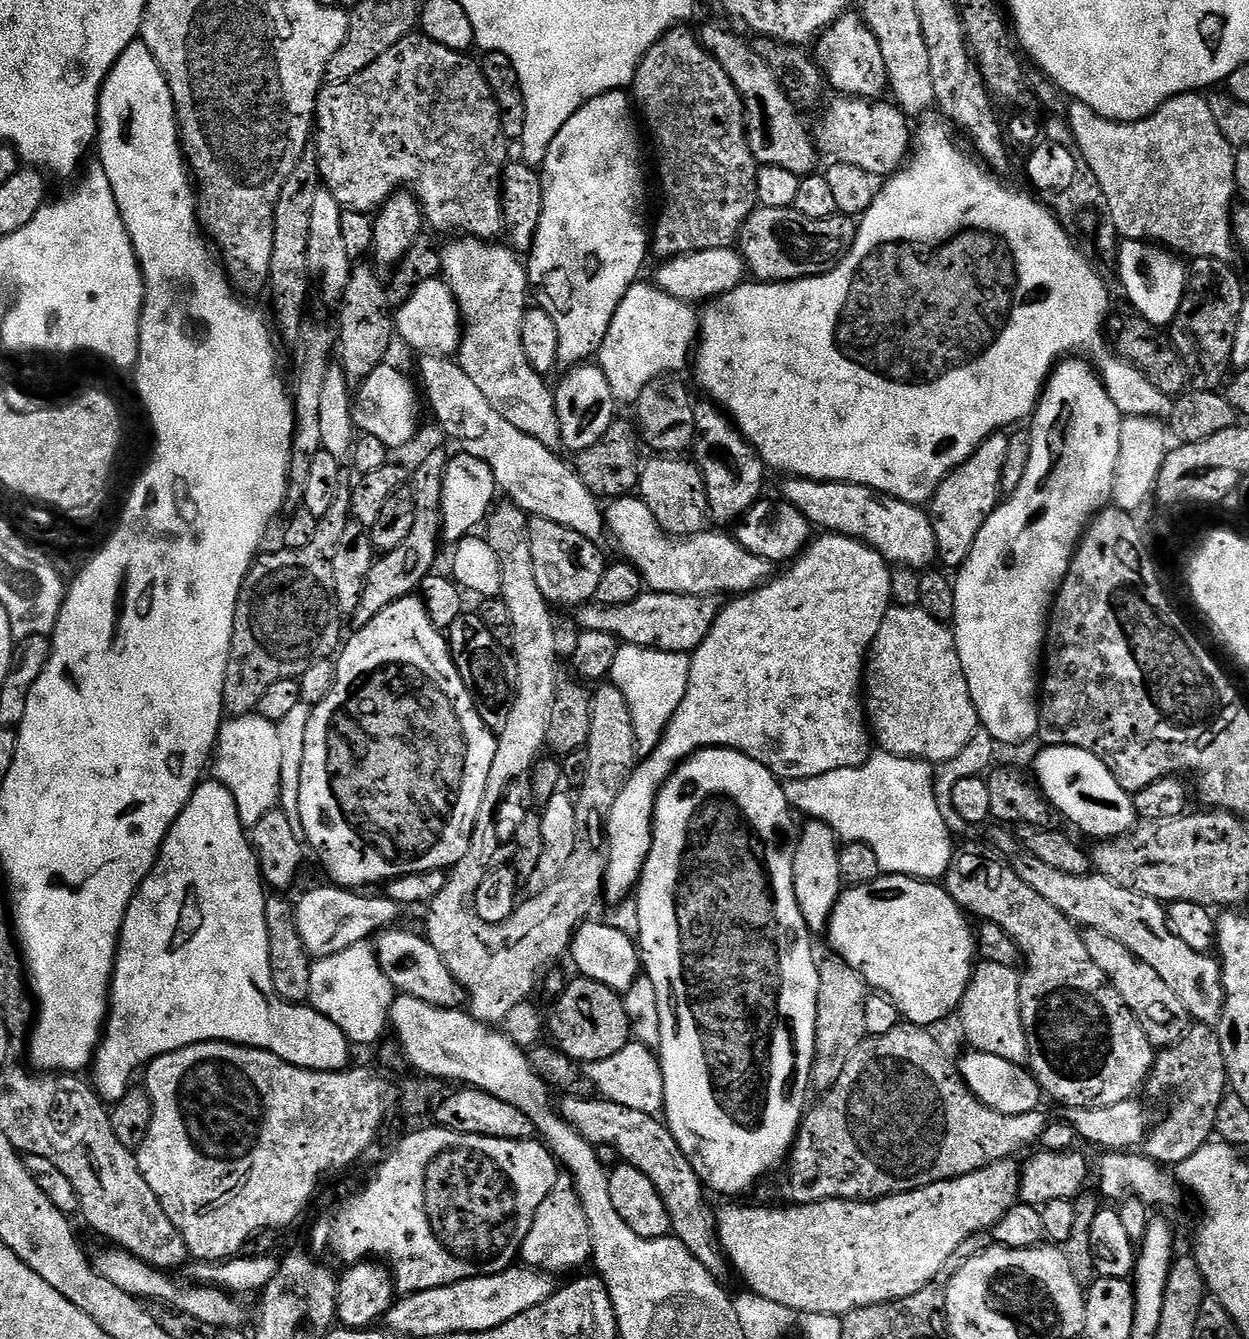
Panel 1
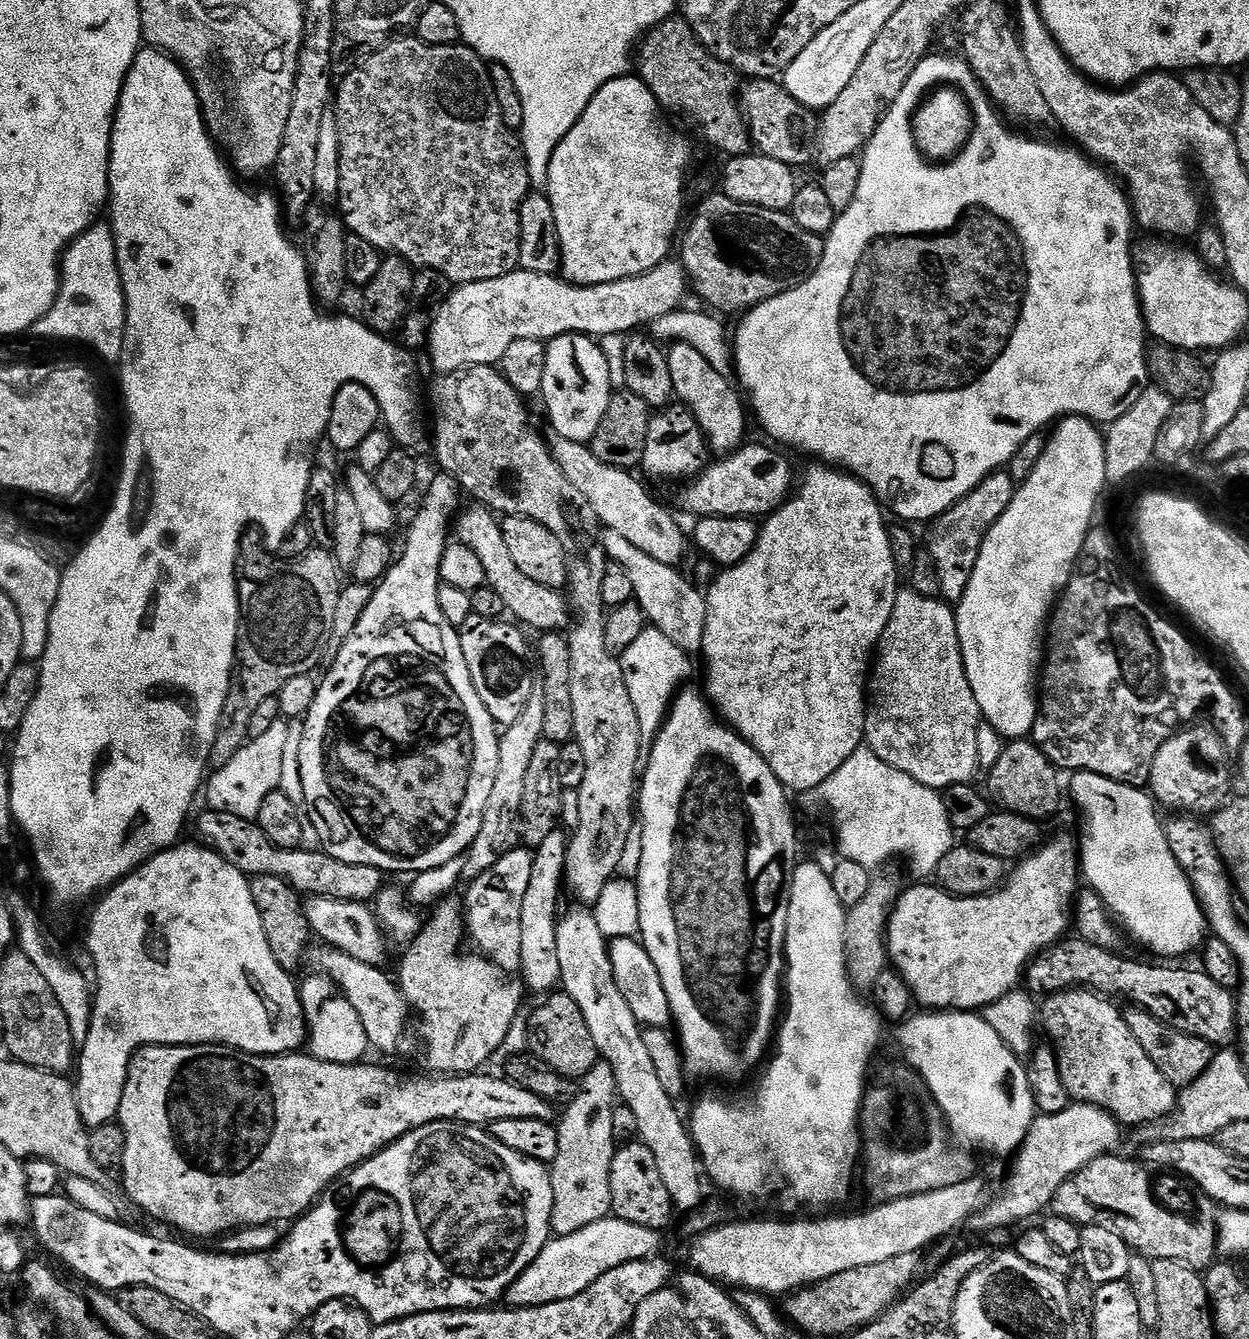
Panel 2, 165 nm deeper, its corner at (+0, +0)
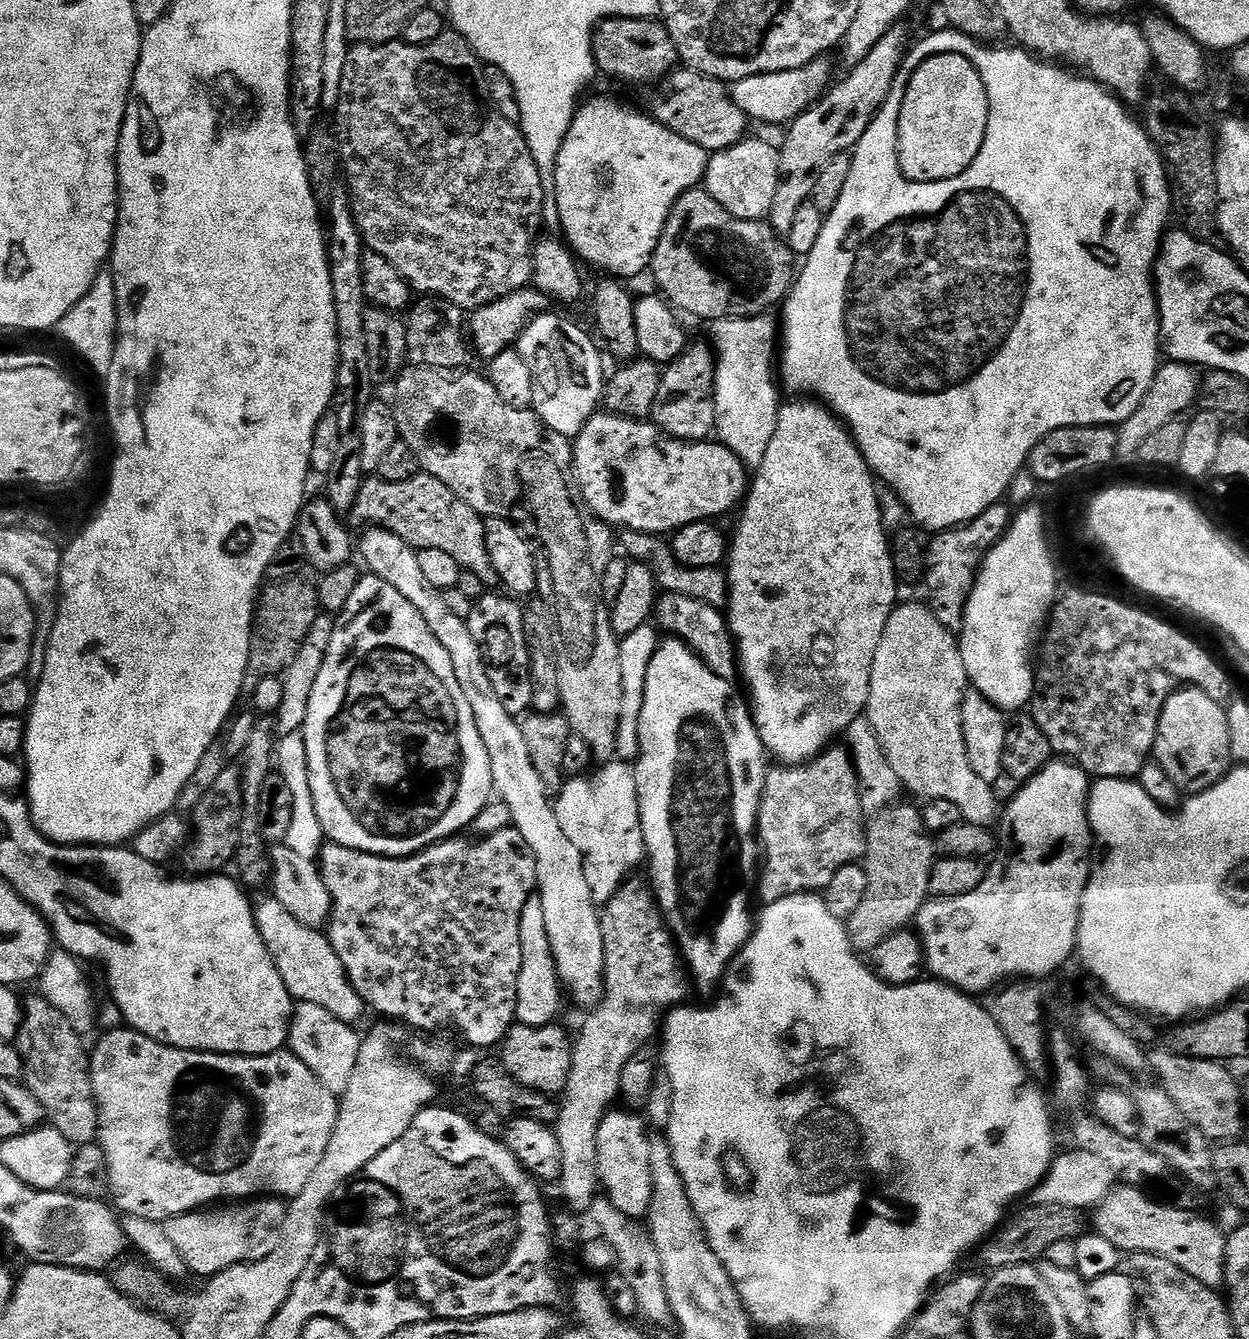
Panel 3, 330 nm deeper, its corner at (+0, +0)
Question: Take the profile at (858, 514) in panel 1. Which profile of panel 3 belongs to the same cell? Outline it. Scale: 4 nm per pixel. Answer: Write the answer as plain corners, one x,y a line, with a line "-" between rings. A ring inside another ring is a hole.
607,410
597,411
596,415
588,419
584,429
575,436
574,443
572,444
572,471
574,473
576,487
579,488
585,504
587,504
588,509
592,511
599,520
604,521
604,523
609,526
615,526
617,529
620,527
620,530
645,532
651,536
658,537
663,537
665,534
675,534
682,526
690,526
699,520
715,521
717,519
715,516
724,516
732,507
735,509
737,505
743,501
750,487
749,469
740,461
738,454
731,452
725,444
719,442
675,440
674,437
667,436
662,429
657,428
656,425
651,422
631,420
628,416
618,416
616,413

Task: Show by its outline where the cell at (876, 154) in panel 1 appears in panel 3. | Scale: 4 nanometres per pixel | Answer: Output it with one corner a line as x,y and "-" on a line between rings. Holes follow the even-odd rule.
684,66
667,77
659,88
660,93
652,100
650,115
662,126
674,130
674,134
682,134
682,138
694,142
694,146
702,146
702,150
711,154
730,150
730,146
742,143
749,135
748,115
732,100
725,81
701,76

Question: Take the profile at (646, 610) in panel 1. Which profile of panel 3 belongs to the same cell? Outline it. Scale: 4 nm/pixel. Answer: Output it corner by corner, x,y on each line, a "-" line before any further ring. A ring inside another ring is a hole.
419,474
404,482
365,479
358,502
354,502
352,507
350,520
353,525
388,528
398,534
402,542
417,550
442,550
450,554
450,558
454,558
463,571
478,574
485,586
497,583
496,570
486,550
485,517
479,516
470,505
462,502
462,498
458,498
458,494
454,494
446,482
438,482
438,478

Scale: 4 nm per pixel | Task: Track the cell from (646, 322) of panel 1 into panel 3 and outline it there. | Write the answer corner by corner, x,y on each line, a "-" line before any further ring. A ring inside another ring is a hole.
761,314
758,316
747,316
746,318
738,318
737,320
718,320
718,321
715,321
715,323
713,323
711,325
711,328
712,328
712,340
710,339
710,344
716,353
716,375
714,377
715,382
716,382
716,398
715,398
715,401
716,401
716,430
715,430
714,436
715,436
715,439
717,441
719,441
719,443
725,444
725,446
727,446
731,452
733,452
734,454
738,454
738,458
745,466
747,466
749,469
755,470
755,469
759,468
760,463
762,462
762,458
766,454
766,446
770,446
770,438
774,438
774,426
778,422
778,414
780,413
780,406
782,403
782,397
780,397
781,389
778,387
778,384
777,384
778,389
776,389
776,384
774,381
772,381
772,372
773,372
773,376
774,376
774,360
773,360
773,364
772,364
772,355
774,355
775,352
777,355
777,352
778,352
778,320
777,320
777,317
775,320
775,318
772,317
772,314

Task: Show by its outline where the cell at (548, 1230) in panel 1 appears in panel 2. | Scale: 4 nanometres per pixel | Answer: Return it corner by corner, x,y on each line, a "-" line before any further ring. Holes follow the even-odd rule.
597,1062
579,1081
571,1104
563,1109
564,1121
559,1121
556,1130
558,1154
550,1165
554,1186
552,1230
556,1236
569,1236
578,1230
586,1230
586,1226
613,1215
610,1166
618,1147
614,1138
614,1105
617,1100
614,1070
606,1063

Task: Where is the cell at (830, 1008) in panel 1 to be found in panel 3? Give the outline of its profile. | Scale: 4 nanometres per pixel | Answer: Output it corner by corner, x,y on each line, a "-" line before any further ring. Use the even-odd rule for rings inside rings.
897,802
889,804
871,817
866,828
866,851
862,861
866,870
866,898
862,898
862,906
858,906
858,910
854,910
854,914
846,922
848,937
857,953
871,954
874,946
882,946
886,938
907,929
915,921
922,906
930,898
930,874
937,859
936,841
924,825
924,817
919,807

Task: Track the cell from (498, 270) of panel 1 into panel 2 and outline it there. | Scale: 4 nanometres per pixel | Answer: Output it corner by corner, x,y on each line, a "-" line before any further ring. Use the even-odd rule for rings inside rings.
553,435
550,447
552,457
558,462
558,466
562,466
566,478
570,478
570,482
574,482
575,488
585,496
586,502
594,506
594,514
598,514
605,529
622,534
627,541
658,562
683,565
684,551
690,548
689,537
680,529
671,510
663,508
648,493
647,486
632,477
635,475
629,469
610,466
602,462
602,458
594,458
588,444
570,442
570,438

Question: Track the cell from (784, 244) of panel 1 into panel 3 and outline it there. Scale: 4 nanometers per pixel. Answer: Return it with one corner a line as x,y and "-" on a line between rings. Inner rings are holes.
697,186
691,188
686,194
682,194
682,198
678,198
678,202
672,208
670,218
664,227
662,238
658,242
658,246
652,255
652,263
650,265
650,276
656,279
659,291
665,300
672,305
673,308
681,313
689,312
692,316
697,316
700,320
708,320
707,322
715,322
718,320
737,320
738,318
746,318
747,316
758,316
772,310
772,307
779,305
781,301
791,292
794,281
798,276
798,260
792,254
792,247
787,239
781,233
775,232
771,223
762,220
743,220
742,218
734,218
734,214
730,214
722,206
718,206
718,202
714,202
714,198
703,187

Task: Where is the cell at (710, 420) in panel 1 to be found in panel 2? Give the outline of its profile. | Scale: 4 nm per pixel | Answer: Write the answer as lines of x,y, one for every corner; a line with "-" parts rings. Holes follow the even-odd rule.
676,342
667,349
667,354
670,378
674,378
675,399
692,409
702,434
708,440
709,449
713,453
720,452
716,454
737,452
746,440
748,416
750,420
741,389
733,381
732,385
725,373
714,370
714,366
706,362
706,357
699,350
694,350
694,346

